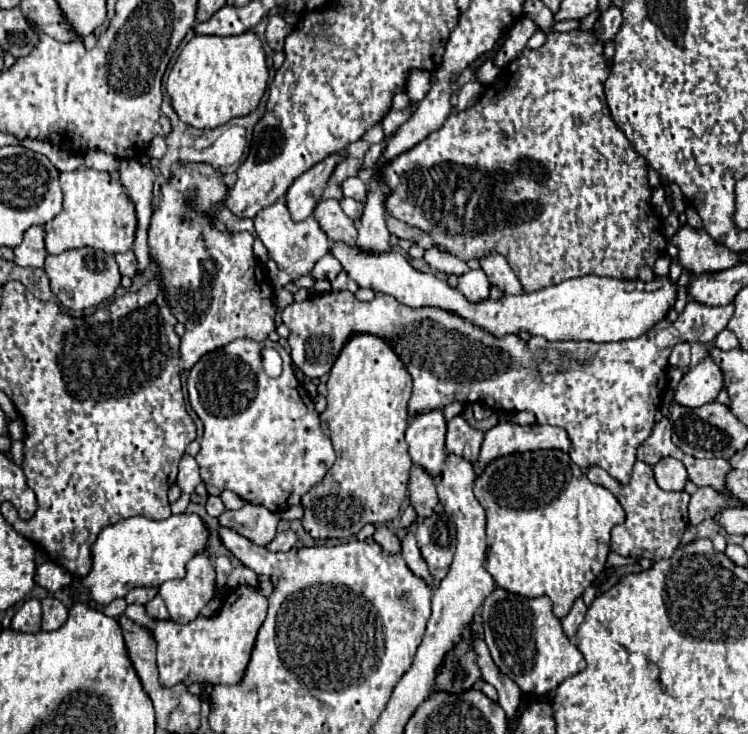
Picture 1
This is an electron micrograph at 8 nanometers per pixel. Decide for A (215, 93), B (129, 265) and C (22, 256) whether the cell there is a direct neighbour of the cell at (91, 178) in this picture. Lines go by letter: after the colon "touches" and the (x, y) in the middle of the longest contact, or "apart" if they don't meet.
A: apart
B: touches (122, 252)
C: touches (44, 240)

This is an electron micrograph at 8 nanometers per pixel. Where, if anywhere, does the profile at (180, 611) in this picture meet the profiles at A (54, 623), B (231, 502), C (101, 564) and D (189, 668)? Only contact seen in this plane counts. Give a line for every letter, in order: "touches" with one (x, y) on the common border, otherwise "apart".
A: apart
B: apart
C: touches (185, 570)
D: touches (183, 623)

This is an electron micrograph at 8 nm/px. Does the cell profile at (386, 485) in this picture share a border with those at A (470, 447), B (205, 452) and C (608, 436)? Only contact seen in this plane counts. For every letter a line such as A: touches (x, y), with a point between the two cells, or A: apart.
A: apart
B: touches (331, 465)
C: touches (393, 350)

